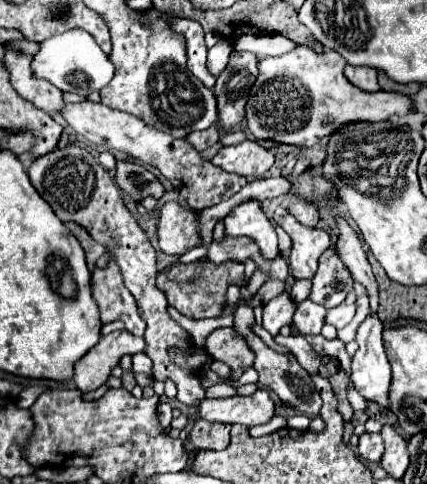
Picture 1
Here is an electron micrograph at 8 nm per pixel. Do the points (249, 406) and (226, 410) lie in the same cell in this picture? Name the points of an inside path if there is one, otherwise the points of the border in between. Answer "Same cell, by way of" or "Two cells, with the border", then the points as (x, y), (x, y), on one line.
Same cell, by way of (232, 402)

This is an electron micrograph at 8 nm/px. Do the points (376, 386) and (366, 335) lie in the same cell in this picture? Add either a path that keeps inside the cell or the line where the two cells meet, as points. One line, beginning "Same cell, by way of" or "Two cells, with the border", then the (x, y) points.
Same cell, by way of (362, 362)

